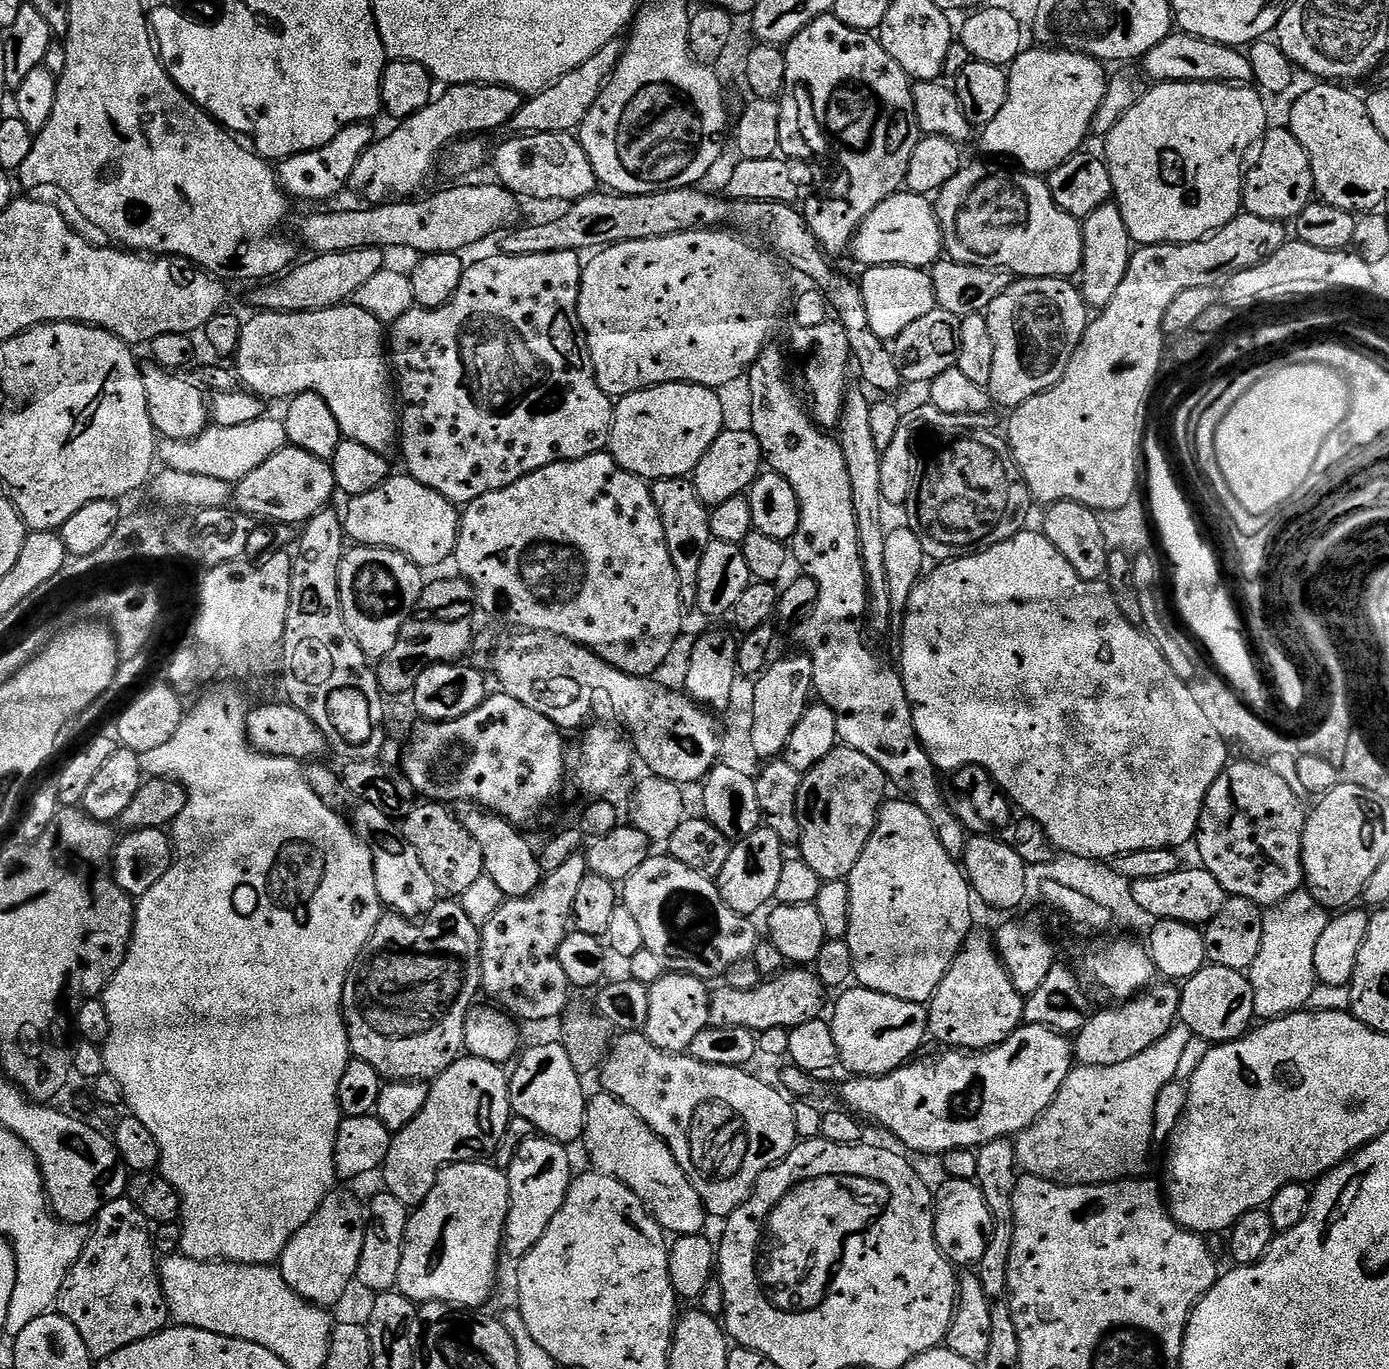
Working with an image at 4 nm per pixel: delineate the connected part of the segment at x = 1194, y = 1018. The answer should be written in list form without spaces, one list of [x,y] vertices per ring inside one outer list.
[[[1207,963],[1202,970],[1198,970],[1198,974],[1183,981],[1180,988],[1179,1023],[1184,1024],[1191,1035],[1201,1036],[1209,1045],[1239,1040],[1253,1027],[1254,1017],[1254,994],[1245,973]]]

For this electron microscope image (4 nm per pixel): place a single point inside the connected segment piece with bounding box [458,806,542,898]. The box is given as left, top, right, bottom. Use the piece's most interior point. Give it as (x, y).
(508, 860)

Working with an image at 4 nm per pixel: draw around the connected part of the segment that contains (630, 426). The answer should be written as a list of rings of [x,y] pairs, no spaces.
[[[659,384],[644,388],[615,401],[612,414],[612,438],[610,455],[622,470],[640,477],[645,482],[655,482],[662,478],[688,478],[696,471],[698,462],[706,450],[725,431],[722,418],[722,405],[717,389],[701,384]]]

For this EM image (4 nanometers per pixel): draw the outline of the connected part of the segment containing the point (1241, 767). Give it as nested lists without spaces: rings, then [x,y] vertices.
[[[1229,763],[1224,773],[1214,782],[1214,786],[1210,786],[1196,827],[1194,848],[1200,851],[1199,863],[1207,872],[1214,874],[1214,878],[1218,878],[1228,896],[1246,898],[1267,910],[1301,891],[1304,884],[1302,838],[1306,808],[1300,805],[1298,792],[1274,774],[1267,763],[1244,763]]]

